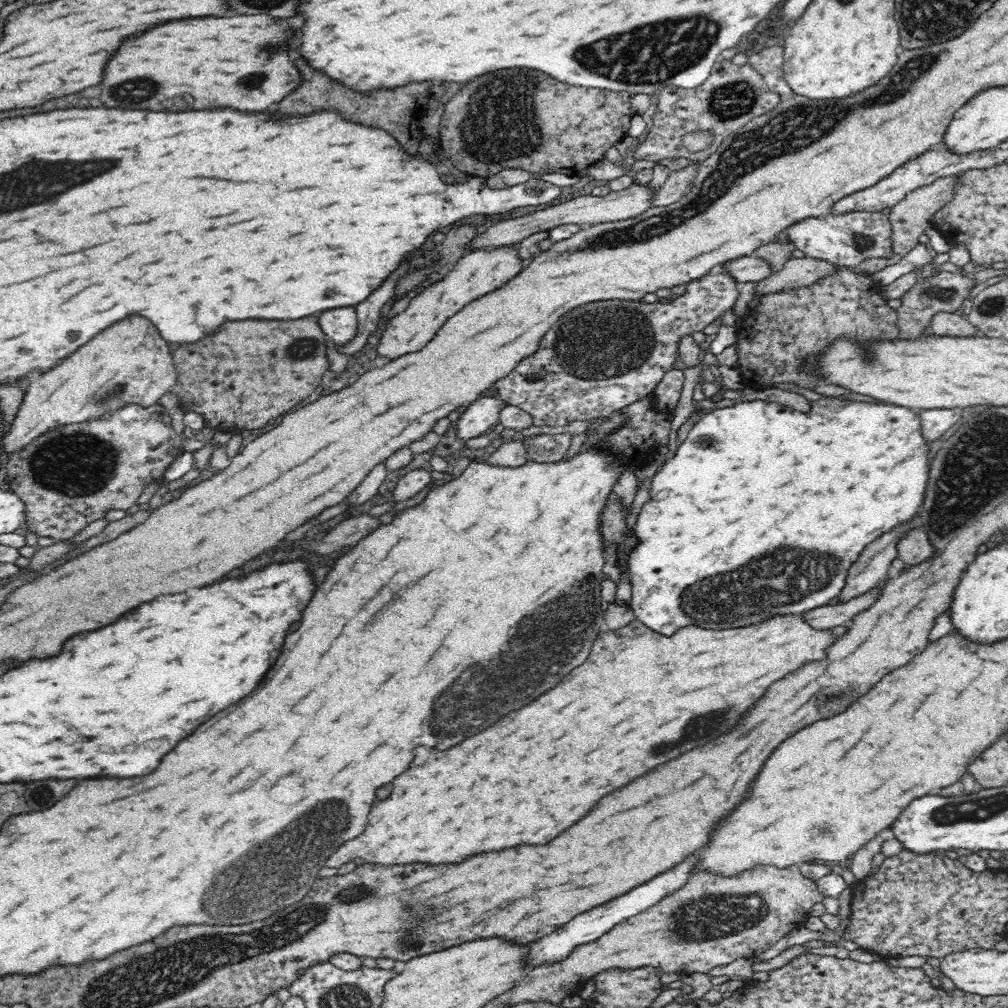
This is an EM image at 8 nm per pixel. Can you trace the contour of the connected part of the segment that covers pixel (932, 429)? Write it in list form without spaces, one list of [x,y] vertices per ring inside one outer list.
[[[962,408],[926,409],[920,417],[922,436],[926,442],[938,440],[946,430],[950,430],[962,416]]]

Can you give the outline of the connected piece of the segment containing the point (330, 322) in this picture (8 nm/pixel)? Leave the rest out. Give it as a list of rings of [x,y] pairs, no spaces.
[[[336,308],[320,316],[320,327],[335,344],[348,344],[358,331],[355,308]]]

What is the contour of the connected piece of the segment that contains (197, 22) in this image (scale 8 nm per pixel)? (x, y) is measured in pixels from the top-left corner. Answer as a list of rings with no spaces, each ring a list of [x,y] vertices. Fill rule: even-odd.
[[[254,14],[254,16],[234,16],[234,18],[192,18],[192,20],[174,20],[168,24],[160,24],[156,28],[150,28],[148,32],[142,32],[140,36],[128,38],[120,50],[116,50],[116,54],[108,60],[106,64],[106,72],[104,72],[104,80],[98,84],[100,88],[100,102],[106,108],[128,108],[128,110],[152,110],[152,112],[190,112],[190,110],[200,110],[200,108],[236,108],[242,112],[260,112],[266,110],[270,104],[280,102],[286,94],[290,94],[298,84],[300,84],[300,74],[296,70],[296,66],[288,60],[288,52],[286,52],[286,42],[290,40],[292,28],[282,20],[282,24],[274,22],[270,16],[266,14]],[[274,44],[282,44],[282,48],[278,50],[278,54],[266,54],[266,50],[262,50],[264,46],[274,46]]]

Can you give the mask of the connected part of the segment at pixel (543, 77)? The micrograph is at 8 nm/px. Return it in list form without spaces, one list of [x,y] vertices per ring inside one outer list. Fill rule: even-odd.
[[[512,68],[512,70],[498,70],[498,72],[490,72],[480,76],[474,82],[468,82],[456,96],[450,98],[450,102],[446,102],[446,110],[442,114],[442,122],[440,122],[440,138],[439,144],[443,154],[450,159],[450,162],[460,172],[464,172],[469,176],[490,176],[504,170],[505,168],[524,169],[530,173],[536,174],[556,174],[564,173],[568,176],[582,174],[582,171],[594,162],[604,159],[604,153],[608,148],[614,146],[619,140],[623,140],[628,134],[630,128],[630,119],[633,117],[633,108],[629,102],[631,94],[626,91],[612,91],[603,88],[592,87],[576,87],[568,86],[568,84],[560,84],[558,80],[552,80],[548,74],[544,72],[536,72],[536,70],[528,70],[528,68]]]

